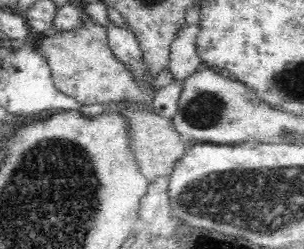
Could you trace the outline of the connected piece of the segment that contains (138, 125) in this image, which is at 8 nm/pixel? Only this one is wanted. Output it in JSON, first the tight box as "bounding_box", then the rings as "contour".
{"bounding_box":[34,19,188,184],"contour":[[[91,19],[71,31],[57,32],[52,36],[34,38],[39,55],[42,55],[51,68],[55,87],[63,94],[84,105],[95,103],[125,103],[128,108],[118,112],[126,119],[128,142],[141,173],[152,184],[157,178],[170,175],[173,166],[186,154],[188,146],[181,142],[181,134],[174,127],[171,118],[155,114],[151,103],[155,90],[141,88],[131,74],[131,70],[114,56],[108,44],[108,35]]]}

